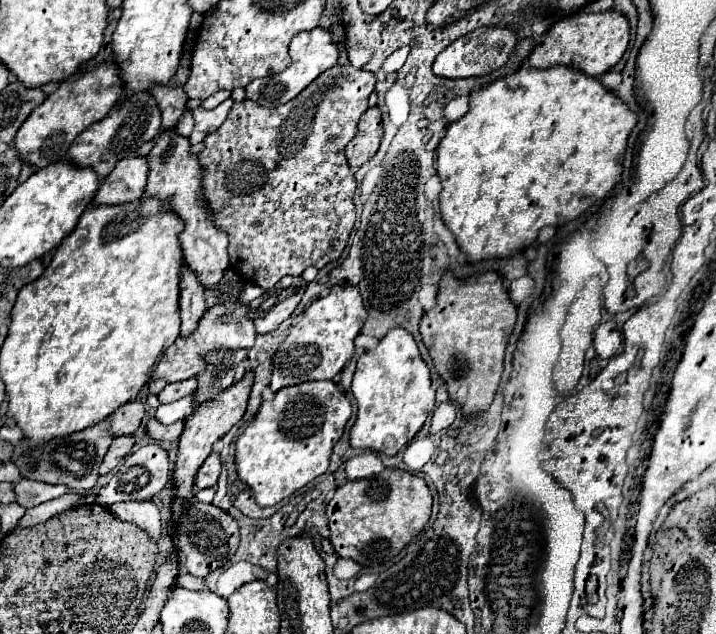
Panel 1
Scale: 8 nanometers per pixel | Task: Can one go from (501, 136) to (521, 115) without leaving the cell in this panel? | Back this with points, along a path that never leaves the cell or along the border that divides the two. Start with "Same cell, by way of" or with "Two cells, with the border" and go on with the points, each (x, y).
Same cell, by way of (500, 133), (512, 129)

